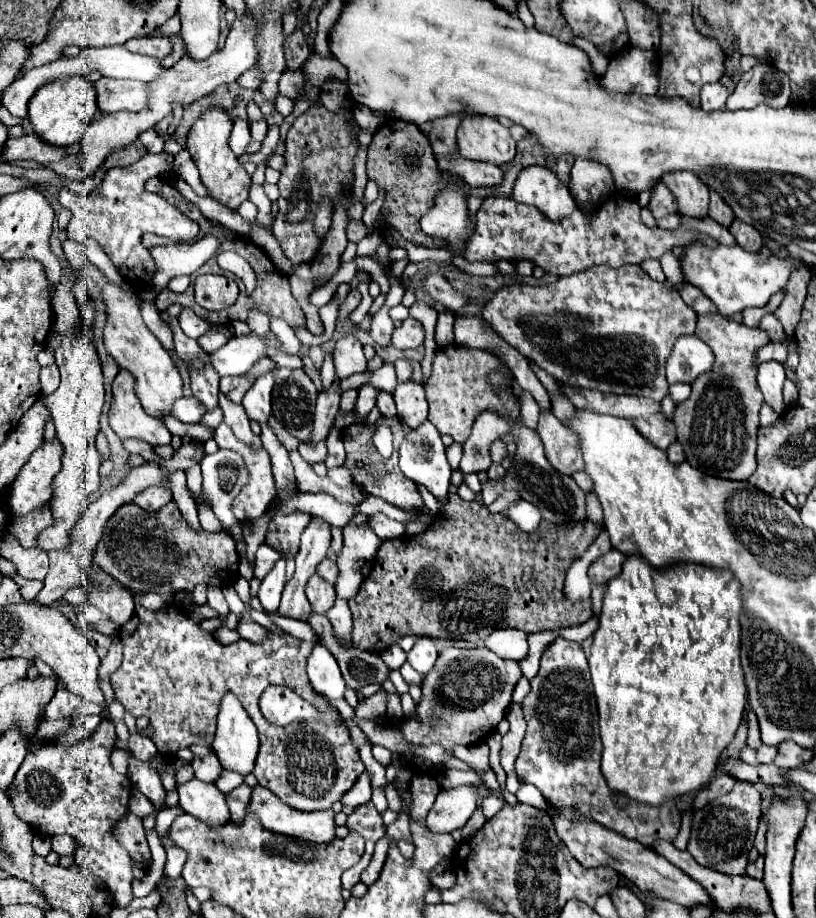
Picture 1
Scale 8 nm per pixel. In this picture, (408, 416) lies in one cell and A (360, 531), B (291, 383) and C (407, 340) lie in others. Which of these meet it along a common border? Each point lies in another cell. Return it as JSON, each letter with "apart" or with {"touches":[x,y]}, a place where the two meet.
{"A":"apart","B":"apart","C":"apart"}

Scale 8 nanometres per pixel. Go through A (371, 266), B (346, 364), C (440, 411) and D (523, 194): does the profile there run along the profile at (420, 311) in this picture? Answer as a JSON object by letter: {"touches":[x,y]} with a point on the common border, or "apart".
{"A":"apart","B":"apart","C":{"touches":[432,366]},"D":"apart"}

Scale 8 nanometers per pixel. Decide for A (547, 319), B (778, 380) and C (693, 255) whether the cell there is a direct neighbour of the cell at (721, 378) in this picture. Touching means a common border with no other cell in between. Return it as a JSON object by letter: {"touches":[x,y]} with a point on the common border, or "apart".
{"A":{"touches":[696,324]},"B":{"touches":[759,385]},"C":{"touches":[723,315]}}

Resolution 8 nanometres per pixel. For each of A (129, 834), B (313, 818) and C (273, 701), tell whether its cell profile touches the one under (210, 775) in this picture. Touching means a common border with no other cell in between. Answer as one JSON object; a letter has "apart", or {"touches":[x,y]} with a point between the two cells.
{"A":"apart","B":"apart","C":"apart"}

